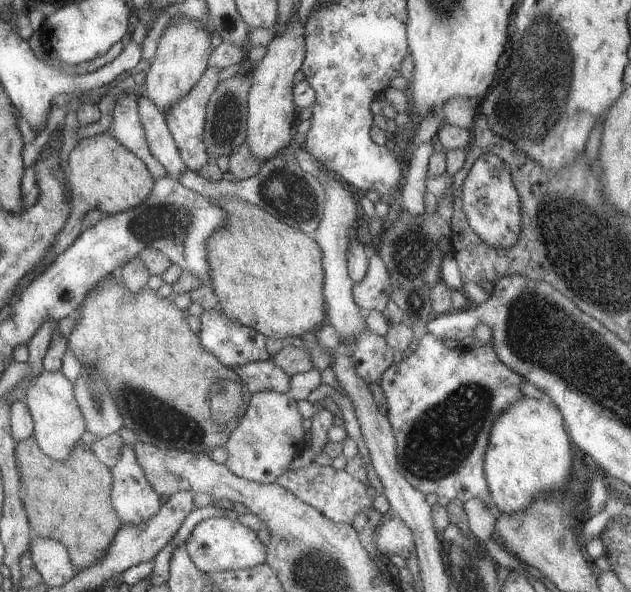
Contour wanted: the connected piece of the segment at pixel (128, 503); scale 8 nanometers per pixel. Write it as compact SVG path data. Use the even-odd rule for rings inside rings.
M124 446L120 460L111 471L112 506L123 525L142 526L158 514L162 506L160 496L146 480L132 447Z

